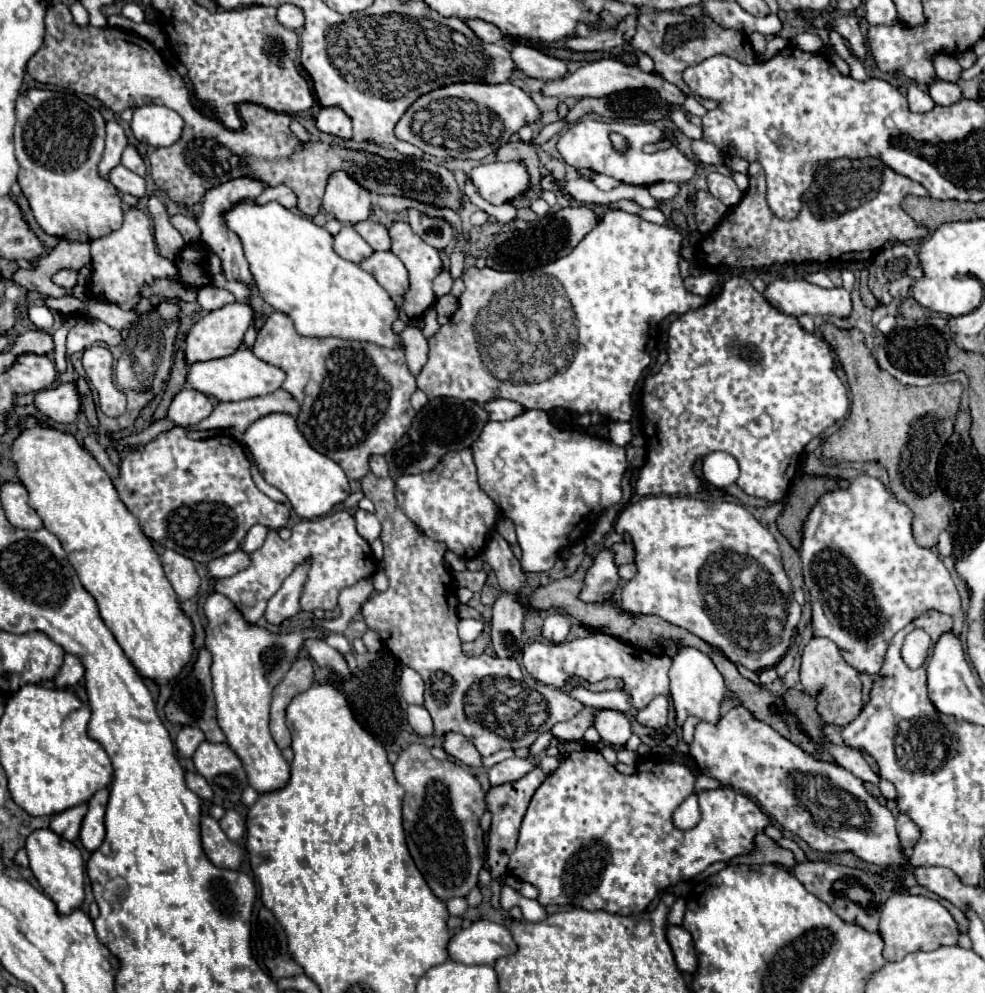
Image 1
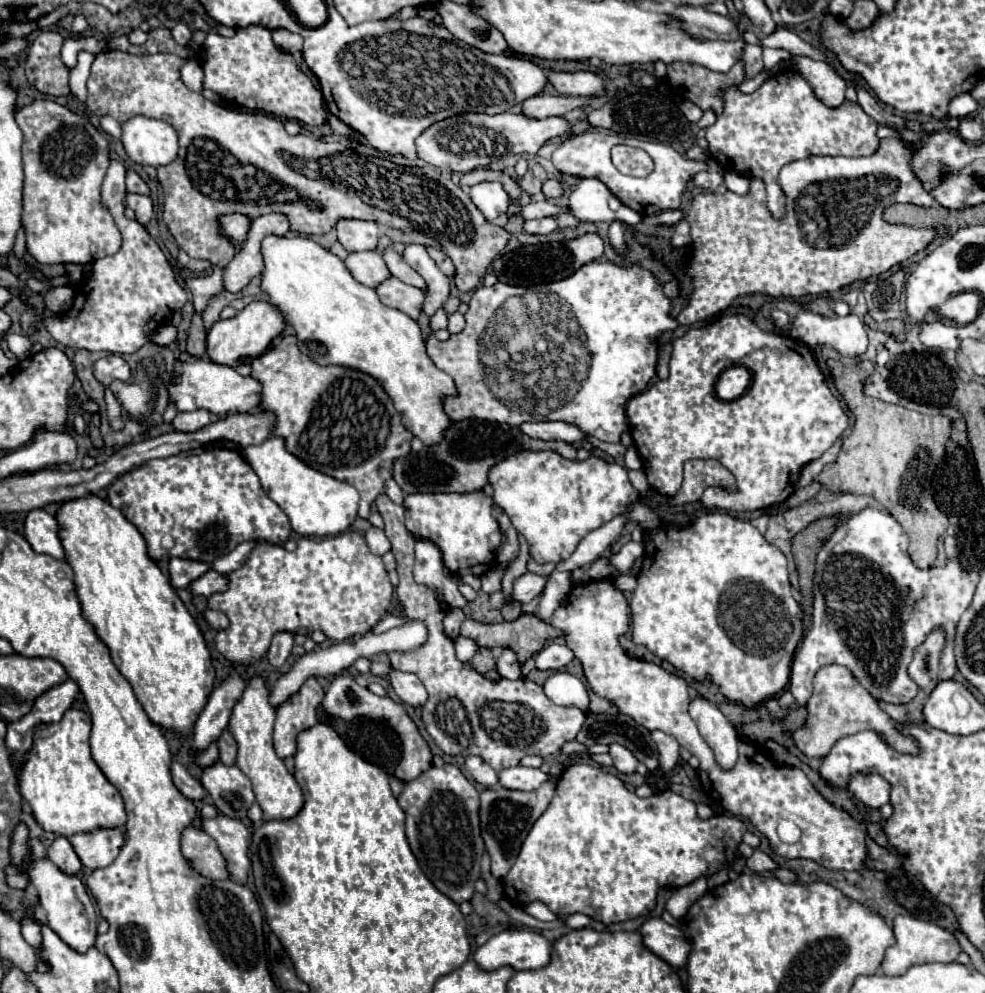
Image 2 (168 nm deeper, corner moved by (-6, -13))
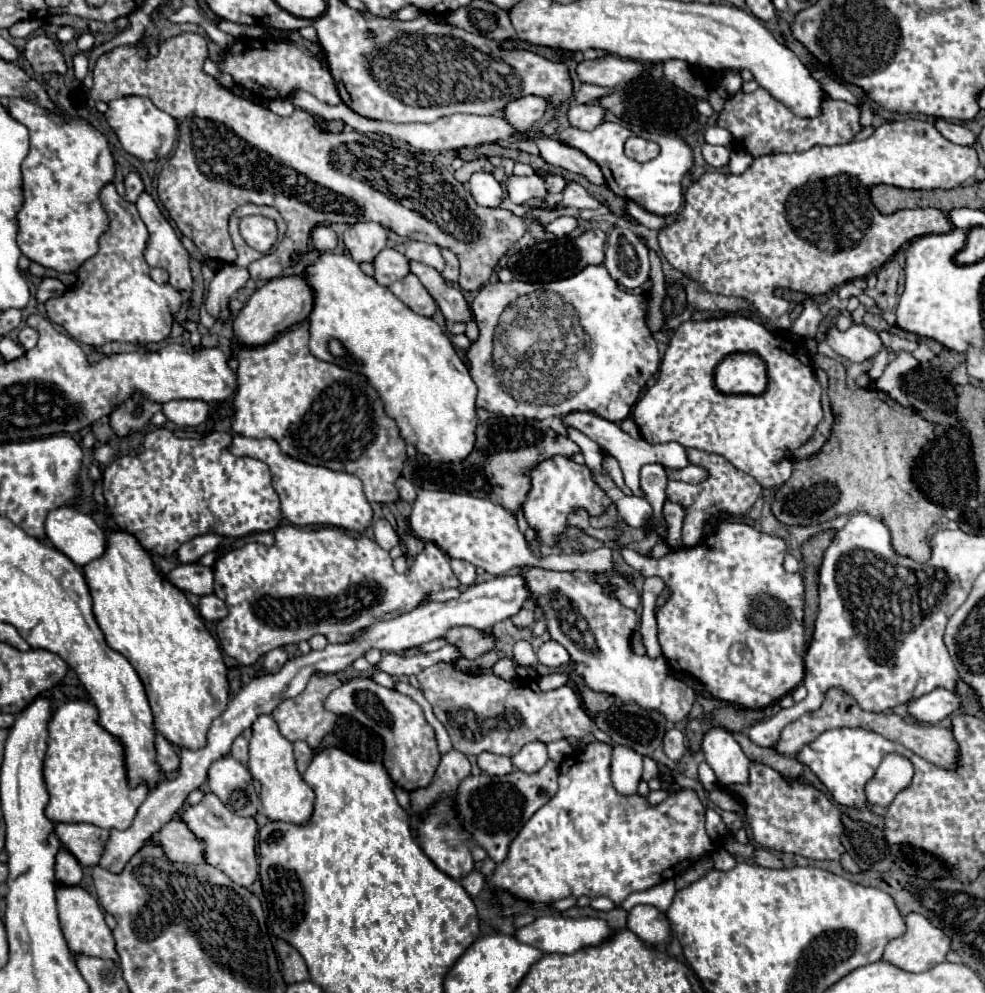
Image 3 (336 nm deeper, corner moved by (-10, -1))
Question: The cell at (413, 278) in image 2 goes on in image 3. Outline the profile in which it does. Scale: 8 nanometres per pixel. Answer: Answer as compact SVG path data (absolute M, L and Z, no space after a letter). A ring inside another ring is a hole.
M410 262L410 270L418 276L418 280L424 284L424 288L436 300L436 304L440 306L440 310L448 322L464 322L466 324L472 320L470 306L464 300L462 292L456 290L452 284L448 284L440 276L440 272L436 272L434 268L424 266L420 262Z

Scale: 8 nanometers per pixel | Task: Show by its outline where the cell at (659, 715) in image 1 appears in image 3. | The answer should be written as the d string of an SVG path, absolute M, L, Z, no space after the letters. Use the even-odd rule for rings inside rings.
M670 728L664 736L664 752L670 760L680 762L684 752L686 752L686 742L684 742L684 734L676 728Z

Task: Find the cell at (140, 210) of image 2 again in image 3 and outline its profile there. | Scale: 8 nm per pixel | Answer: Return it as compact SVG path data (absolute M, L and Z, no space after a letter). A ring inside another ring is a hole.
M142 192L138 202L136 202L138 214L142 218L142 222L148 228L148 242L146 242L146 250L144 250L144 258L148 262L150 268L158 266L168 270L170 274L170 284L180 290L180 292L190 292L192 290L192 274L190 274L190 254L186 252L186 248L182 246L180 238L176 236L176 230L172 228L172 224L164 218L164 214L160 212L158 204L152 200L152 196L148 192Z

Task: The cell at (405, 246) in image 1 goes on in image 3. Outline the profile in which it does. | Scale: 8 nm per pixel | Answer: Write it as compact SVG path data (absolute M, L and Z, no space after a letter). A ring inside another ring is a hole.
M410 240L408 246L406 246L406 258L422 262L426 266L432 266L438 272L442 272L444 266L446 266L440 248L434 246L434 244L426 244L426 242L414 242L414 240Z

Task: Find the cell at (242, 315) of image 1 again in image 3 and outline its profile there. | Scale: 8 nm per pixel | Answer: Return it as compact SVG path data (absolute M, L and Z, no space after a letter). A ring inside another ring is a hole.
M280 276L266 282L262 288L258 288L246 306L240 310L240 314L232 320L232 328L236 332L236 338L246 346L262 346L270 342L278 332L284 332L286 328L304 322L310 316L310 310L314 306L314 292L310 290L310 284L304 276Z

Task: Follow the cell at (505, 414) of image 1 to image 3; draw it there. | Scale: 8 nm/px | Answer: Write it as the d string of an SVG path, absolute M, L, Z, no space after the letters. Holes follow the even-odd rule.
M572 412L568 416L564 416L564 426L574 426L580 432L584 432L590 440L594 440L602 450L606 450L610 456L614 456L620 462L620 468L624 472L624 480L628 484L628 488L634 492L634 496L642 496L640 490L640 468L644 464L662 464L664 468L672 468L672 470L682 470L686 466L690 466L686 448L678 442L666 442L666 444L650 444L644 438L634 440L630 434L626 434L624 430L620 430L620 426L616 426L614 422L608 422L600 416L594 416L590 412Z

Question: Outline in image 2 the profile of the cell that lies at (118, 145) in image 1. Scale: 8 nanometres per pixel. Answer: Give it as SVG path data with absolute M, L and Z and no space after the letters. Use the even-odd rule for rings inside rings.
M112 160L102 182L102 204L112 212L122 232L122 248L114 256L94 262L92 274L80 284L74 306L64 316L42 318L44 328L60 344L74 350L104 350L112 354L132 354L148 342L148 336L164 322L166 316L180 310L188 302L186 288L176 280L168 258L136 220L124 216L126 168Z

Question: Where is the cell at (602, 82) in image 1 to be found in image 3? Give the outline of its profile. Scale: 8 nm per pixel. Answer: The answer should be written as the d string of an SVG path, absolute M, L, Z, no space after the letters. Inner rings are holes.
M524 96L518 98L510 104L506 104L504 108L504 118L506 122L510 122L510 126L514 128L514 132L524 134L528 132L538 120L542 120L542 116L546 114L548 104L544 98L538 96Z

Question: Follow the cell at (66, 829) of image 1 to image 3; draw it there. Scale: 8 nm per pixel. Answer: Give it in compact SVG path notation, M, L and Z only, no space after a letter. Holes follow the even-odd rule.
M60 848L56 856L56 884L58 886L78 886L82 880L82 868L76 858Z

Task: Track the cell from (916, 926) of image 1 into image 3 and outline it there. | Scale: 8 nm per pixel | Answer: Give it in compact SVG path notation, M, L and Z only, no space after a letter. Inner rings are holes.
M908 914L906 926L908 930L904 936L886 944L886 962L906 972L926 972L944 962L950 950L950 938L940 928L934 928L928 918L920 914Z

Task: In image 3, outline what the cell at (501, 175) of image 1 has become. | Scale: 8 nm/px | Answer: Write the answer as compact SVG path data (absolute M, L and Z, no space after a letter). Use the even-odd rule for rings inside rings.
M476 172L470 176L470 192L476 204L486 208L498 208L504 198L500 182L488 172Z

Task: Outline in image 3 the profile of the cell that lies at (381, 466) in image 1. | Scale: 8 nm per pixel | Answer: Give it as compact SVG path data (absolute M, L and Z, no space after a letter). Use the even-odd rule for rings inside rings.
M398 478L396 486L398 486L398 492L400 492L400 500L412 504L414 498L416 498L416 486L412 482L408 482L406 478Z

